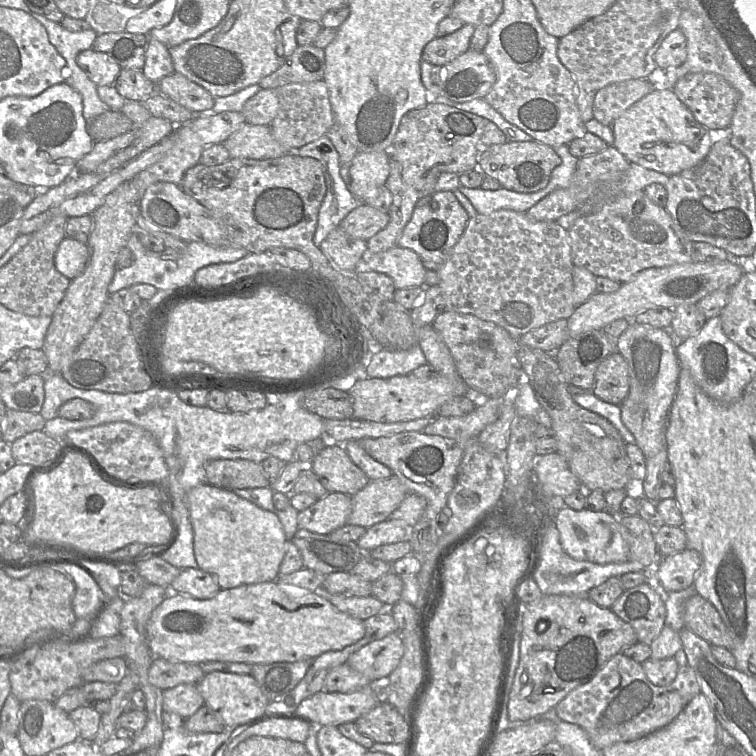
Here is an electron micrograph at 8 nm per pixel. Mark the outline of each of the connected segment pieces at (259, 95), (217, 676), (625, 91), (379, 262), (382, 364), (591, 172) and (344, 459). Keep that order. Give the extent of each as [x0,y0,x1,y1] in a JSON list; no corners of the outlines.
[[241,88,278,126],[198,671,270,729],[593,79,655,126],[358,246,426,289],[365,344,427,378],[525,146,630,221],[309,442,370,496]]

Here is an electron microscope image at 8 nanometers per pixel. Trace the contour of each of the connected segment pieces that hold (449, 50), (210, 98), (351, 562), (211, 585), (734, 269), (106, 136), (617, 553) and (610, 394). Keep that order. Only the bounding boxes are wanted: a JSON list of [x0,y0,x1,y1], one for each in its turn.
[[422,24,476,66],[156,73,215,114],[292,529,366,575],[170,568,221,599],[568,259,743,337],[88,110,134,144],[554,506,630,565],[591,352,629,405]]

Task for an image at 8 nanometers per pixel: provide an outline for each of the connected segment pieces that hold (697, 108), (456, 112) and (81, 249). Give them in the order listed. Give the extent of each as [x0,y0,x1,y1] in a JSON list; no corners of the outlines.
[[673,72,739,130],[388,103,506,194],[54,237,89,281]]

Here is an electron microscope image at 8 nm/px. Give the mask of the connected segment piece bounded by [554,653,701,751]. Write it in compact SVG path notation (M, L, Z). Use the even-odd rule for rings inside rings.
M618 653L590 681L570 691L555 706L555 719L579 726L591 744L603 751L613 744L637 740L667 726L700 692L696 674L689 665L679 667L670 684L656 686L647 679L640 663Z

